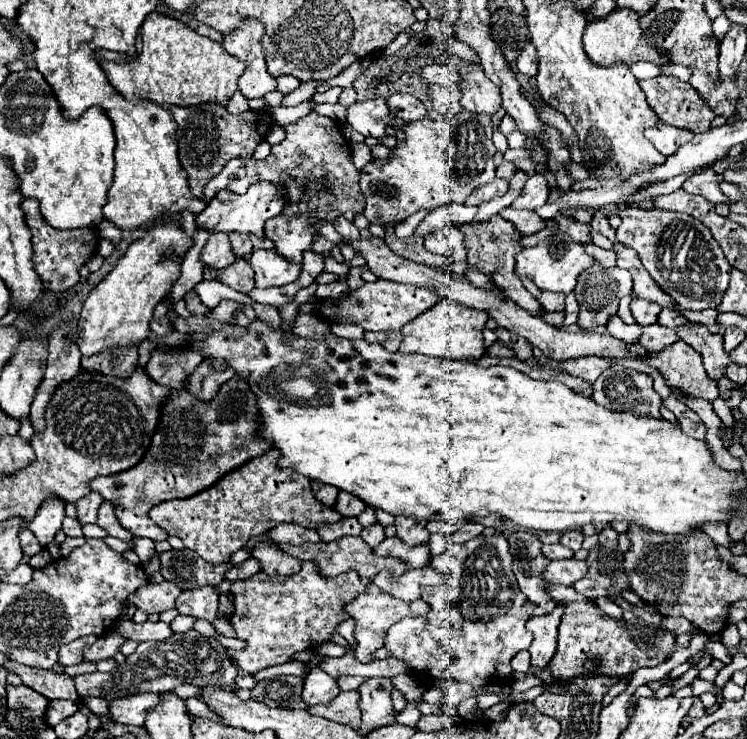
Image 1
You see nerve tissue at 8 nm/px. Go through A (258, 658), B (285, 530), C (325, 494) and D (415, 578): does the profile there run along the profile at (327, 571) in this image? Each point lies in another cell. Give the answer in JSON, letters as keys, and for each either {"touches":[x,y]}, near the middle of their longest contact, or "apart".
{"A":{"touches":[336,575]},"B":{"touches":[302,543]},"C":"apart","D":{"touches":[389,573]}}

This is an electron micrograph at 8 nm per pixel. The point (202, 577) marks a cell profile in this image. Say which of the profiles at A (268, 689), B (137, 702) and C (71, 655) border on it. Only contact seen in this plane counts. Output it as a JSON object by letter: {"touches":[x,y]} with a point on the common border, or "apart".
{"A":"apart","B":"apart","C":"apart"}

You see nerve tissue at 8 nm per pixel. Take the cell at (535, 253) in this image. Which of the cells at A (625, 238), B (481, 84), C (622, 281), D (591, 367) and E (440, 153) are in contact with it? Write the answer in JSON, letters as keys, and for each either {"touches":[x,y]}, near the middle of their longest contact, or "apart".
{"A":"apart","B":"apart","C":{"touches":[579,276]},"D":"apart","E":"apart"}

